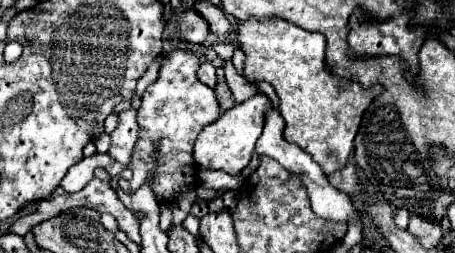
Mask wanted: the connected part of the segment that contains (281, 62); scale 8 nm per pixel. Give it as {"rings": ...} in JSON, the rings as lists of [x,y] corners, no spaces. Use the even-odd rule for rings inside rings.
{"rings":[[[282,18],[244,20],[234,24],[236,40],[244,52],[244,78],[254,82],[268,82],[274,86],[280,100],[280,112],[286,120],[284,140],[298,144],[308,152],[324,174],[332,174],[346,166],[354,136],[362,122],[362,114],[370,102],[382,92],[380,86],[362,88],[346,78],[332,76],[324,70],[326,40],[318,32],[308,32]]]}

